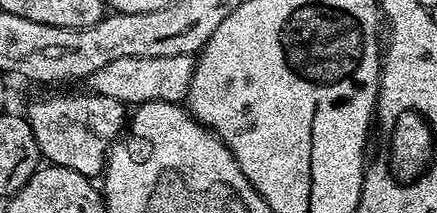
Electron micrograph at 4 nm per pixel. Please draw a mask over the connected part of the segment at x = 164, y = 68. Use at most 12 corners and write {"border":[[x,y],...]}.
{"border":[[125,56],[86,80],[125,107],[183,103],[196,58]]}

